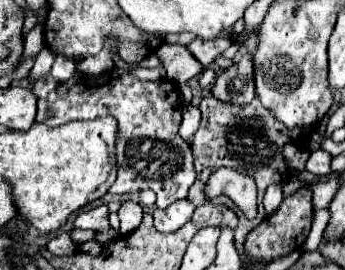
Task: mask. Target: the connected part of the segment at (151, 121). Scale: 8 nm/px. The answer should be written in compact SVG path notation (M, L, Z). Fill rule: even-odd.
M111 69L97 77L81 77L67 97L55 93L57 81L47 75L33 83L33 93L39 99L37 123L49 127L65 125L75 119L95 119L97 115L113 115L119 121L117 135L117 181L109 193L131 193L151 189L157 193L157 207L165 209L177 199L185 199L195 181L191 145L179 135L181 125L181 99L177 83L169 79L141 81L125 69Z

